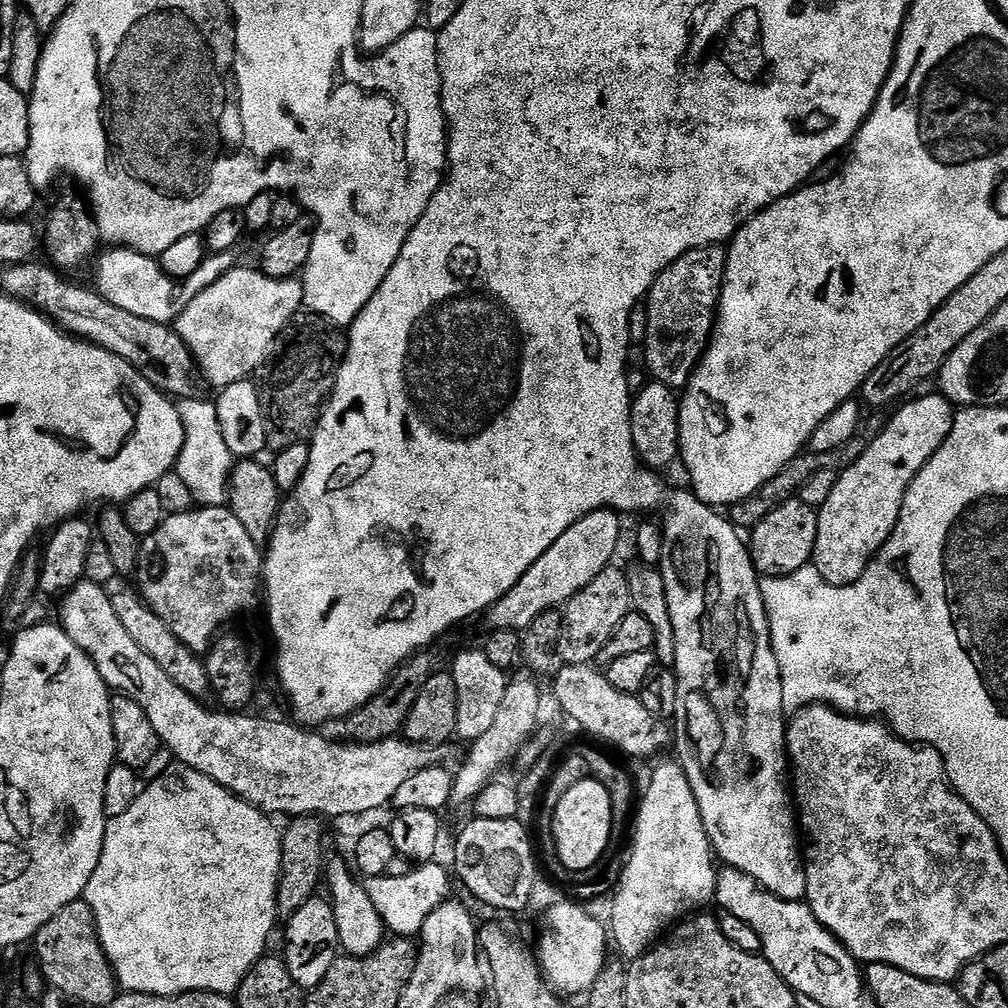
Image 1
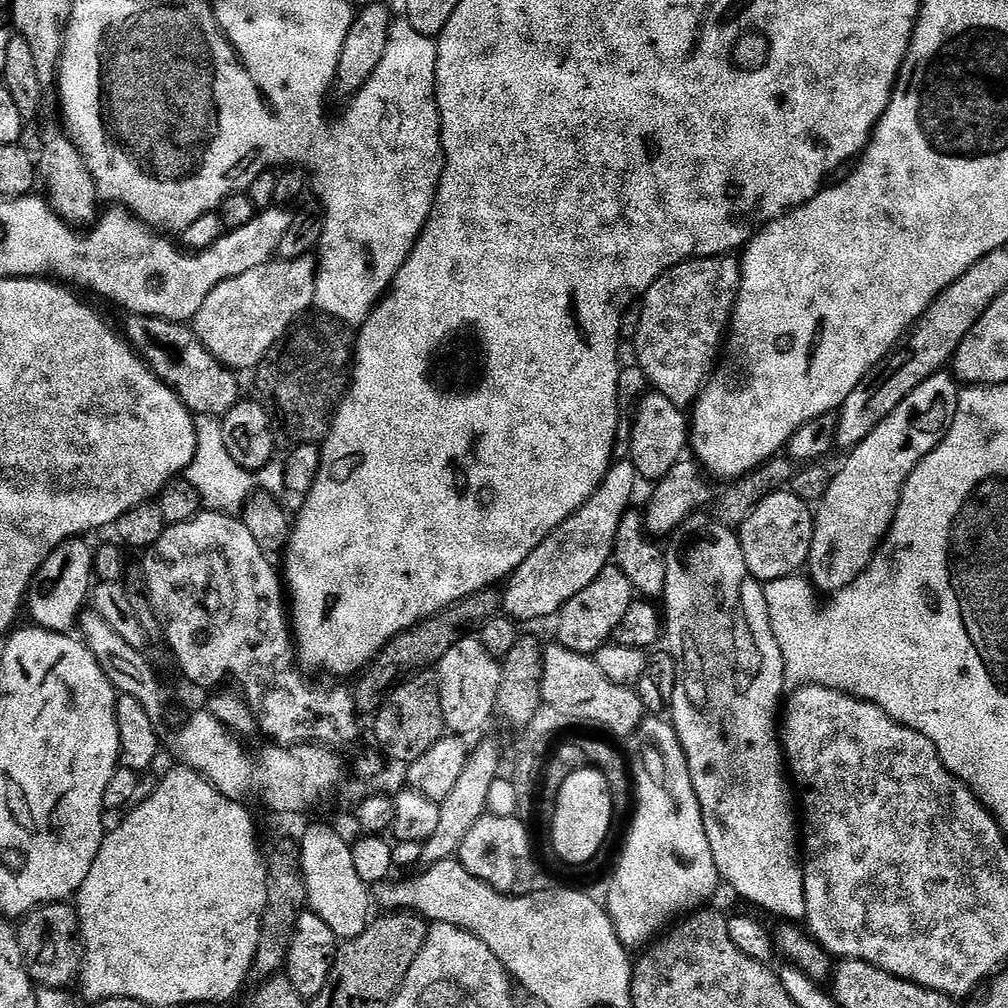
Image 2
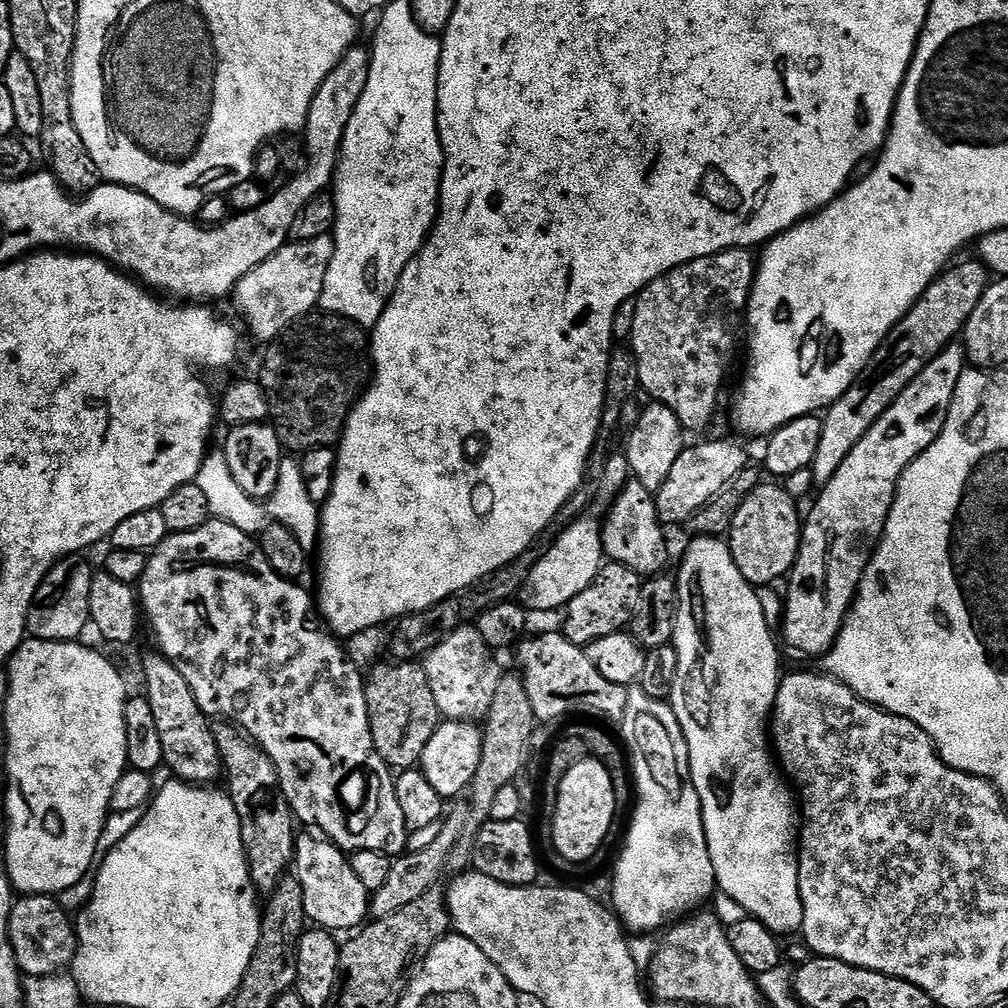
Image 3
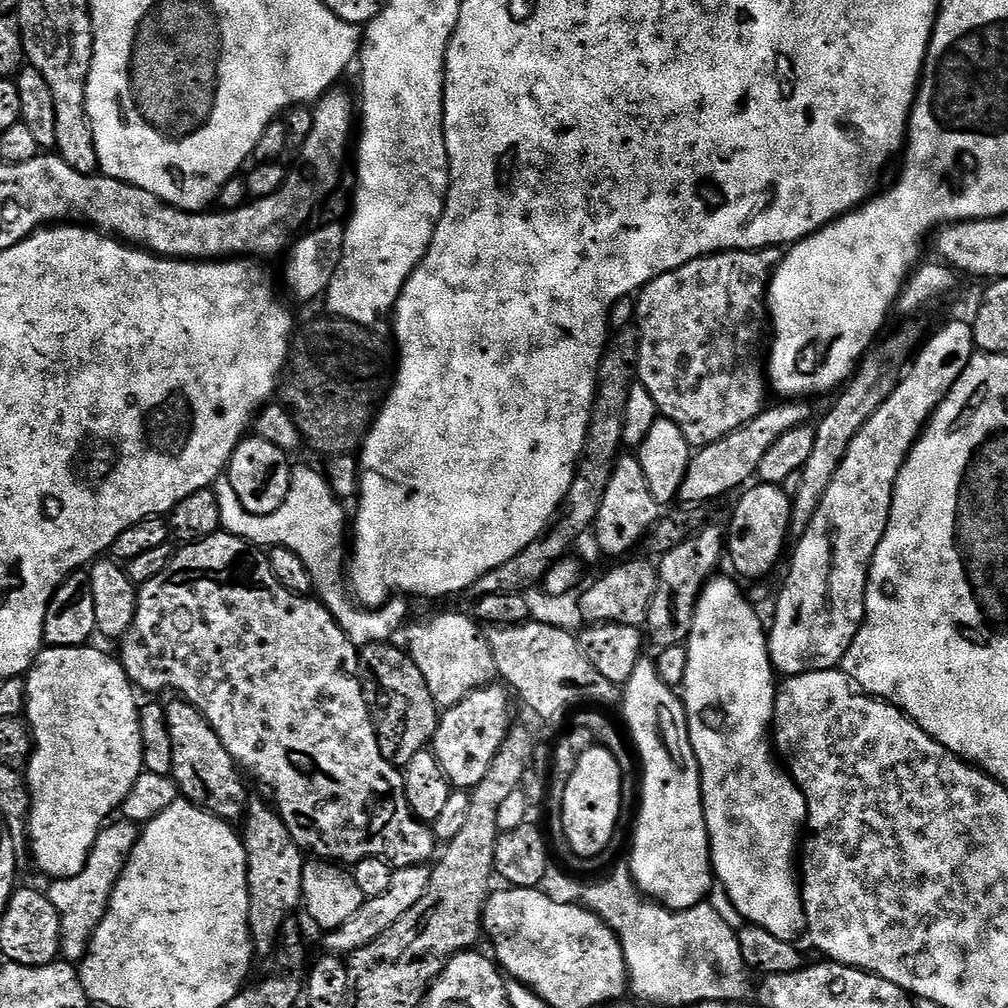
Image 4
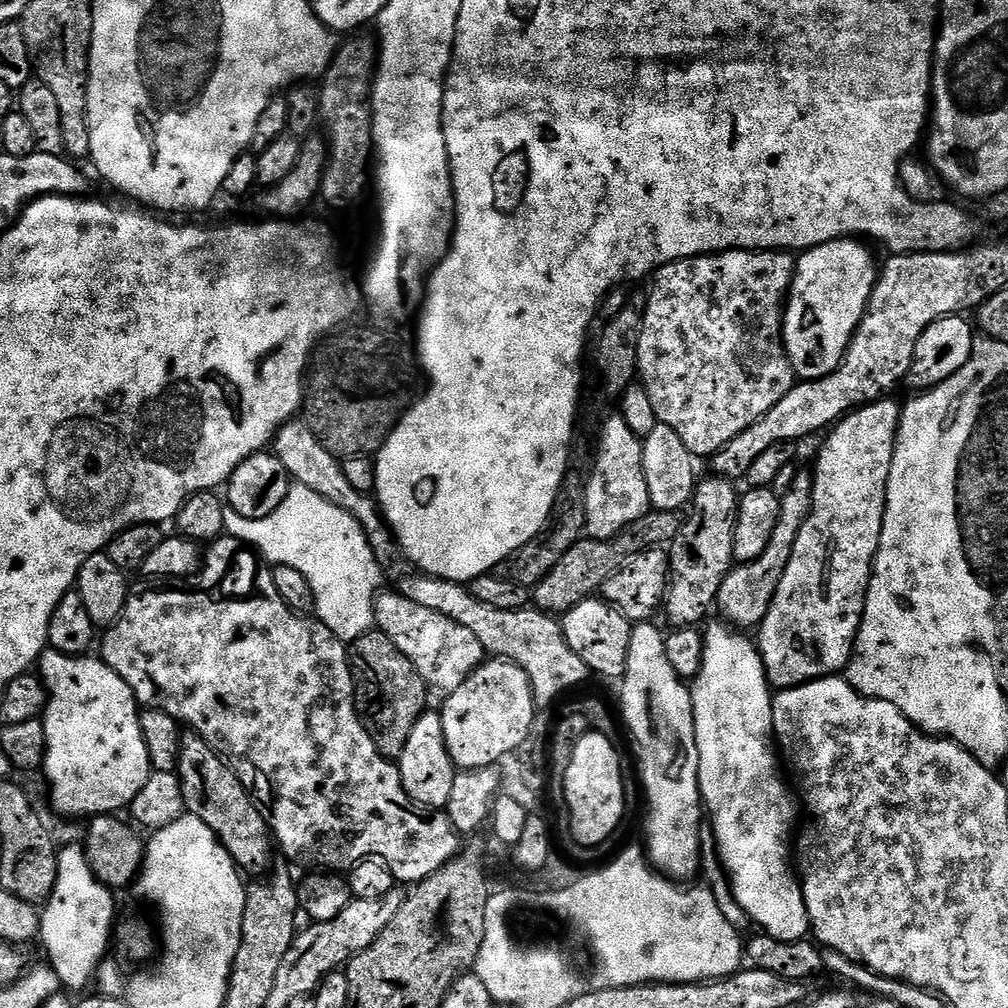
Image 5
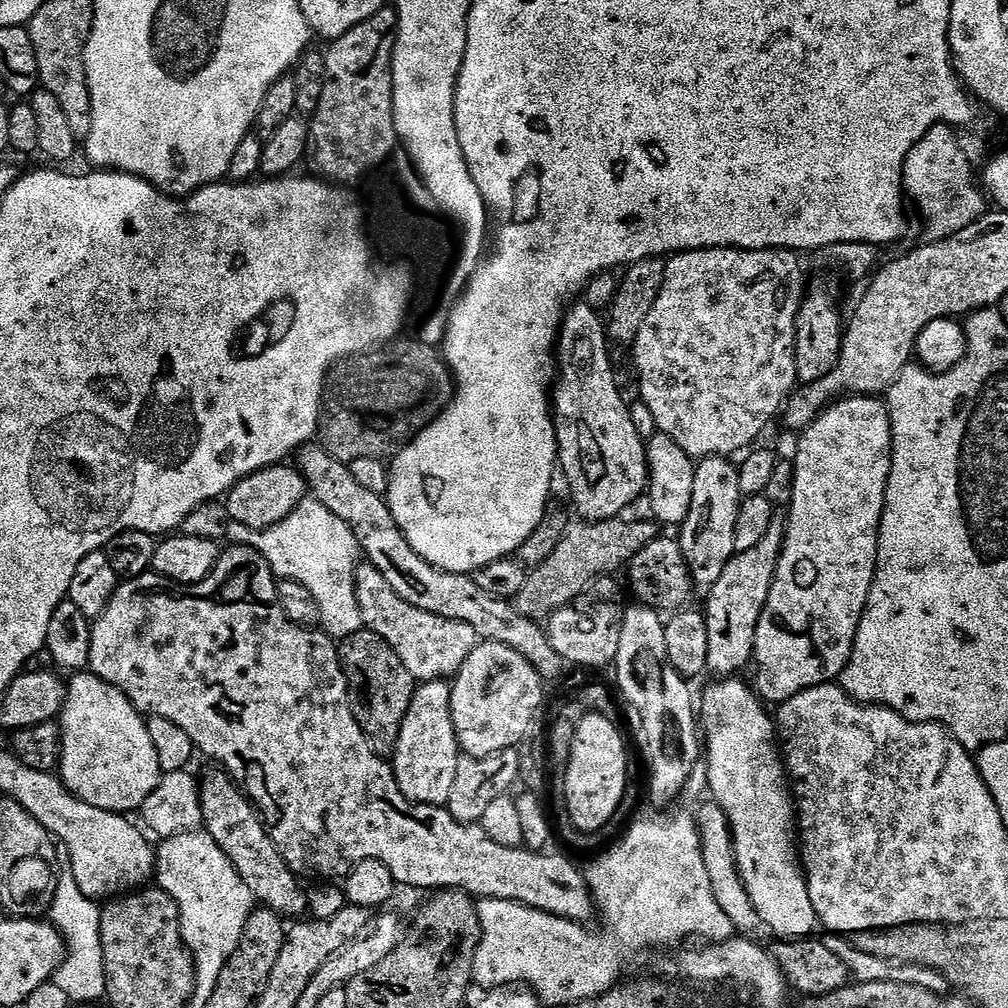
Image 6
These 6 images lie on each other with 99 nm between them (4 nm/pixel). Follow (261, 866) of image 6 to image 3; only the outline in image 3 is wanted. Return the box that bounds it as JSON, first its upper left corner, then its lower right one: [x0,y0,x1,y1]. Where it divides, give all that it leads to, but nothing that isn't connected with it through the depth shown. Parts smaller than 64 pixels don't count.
[142,650,222,786]

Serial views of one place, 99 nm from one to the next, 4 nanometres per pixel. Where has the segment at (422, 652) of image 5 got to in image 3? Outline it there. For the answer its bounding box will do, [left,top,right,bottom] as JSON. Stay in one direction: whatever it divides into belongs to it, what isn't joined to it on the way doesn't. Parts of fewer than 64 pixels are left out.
[423,626,502,722]

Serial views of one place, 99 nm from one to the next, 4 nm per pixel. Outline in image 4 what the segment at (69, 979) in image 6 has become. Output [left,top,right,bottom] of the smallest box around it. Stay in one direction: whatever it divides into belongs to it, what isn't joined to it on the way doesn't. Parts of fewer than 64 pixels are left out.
[46,818,141,961]

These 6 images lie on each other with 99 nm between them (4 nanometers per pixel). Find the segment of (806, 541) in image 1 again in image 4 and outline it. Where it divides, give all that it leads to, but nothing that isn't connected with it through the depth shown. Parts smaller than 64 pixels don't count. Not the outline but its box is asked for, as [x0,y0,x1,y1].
[726,482,792,580]

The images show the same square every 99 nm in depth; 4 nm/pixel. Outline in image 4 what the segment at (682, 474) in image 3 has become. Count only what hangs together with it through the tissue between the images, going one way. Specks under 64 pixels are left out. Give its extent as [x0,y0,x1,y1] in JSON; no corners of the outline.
[679,402,813,506]

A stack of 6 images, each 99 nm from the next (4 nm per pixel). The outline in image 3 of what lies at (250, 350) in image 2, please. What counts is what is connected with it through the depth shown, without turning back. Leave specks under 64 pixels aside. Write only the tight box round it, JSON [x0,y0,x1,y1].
[234,236,333,342]

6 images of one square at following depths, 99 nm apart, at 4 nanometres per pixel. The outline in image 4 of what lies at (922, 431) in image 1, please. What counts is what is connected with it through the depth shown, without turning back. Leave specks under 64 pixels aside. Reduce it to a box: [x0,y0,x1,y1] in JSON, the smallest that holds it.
[767,319,978,677]

